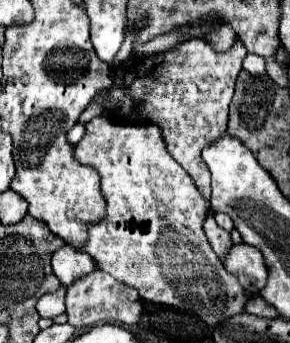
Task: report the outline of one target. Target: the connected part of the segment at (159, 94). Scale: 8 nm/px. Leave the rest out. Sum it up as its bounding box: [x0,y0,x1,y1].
[98,39,246,201]

